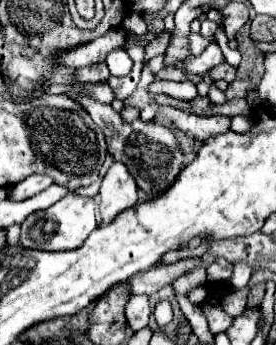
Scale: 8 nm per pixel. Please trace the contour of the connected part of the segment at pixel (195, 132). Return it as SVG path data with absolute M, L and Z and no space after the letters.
M161 106L161 112L167 118L171 118L179 130L189 132L189 136L201 142L205 142L209 136L225 134L231 126L231 118L227 116L197 116L197 114L189 114L171 106Z

